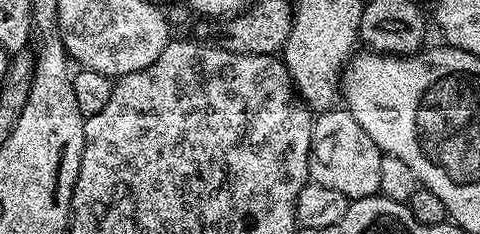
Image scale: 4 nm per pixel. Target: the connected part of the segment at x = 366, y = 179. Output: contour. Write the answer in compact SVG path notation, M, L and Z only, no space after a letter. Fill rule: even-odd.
M345 107L335 112L322 112L313 117L314 129L310 139L310 180L332 190L340 190L352 202L379 195L380 162L383 152L368 138L360 124Z

